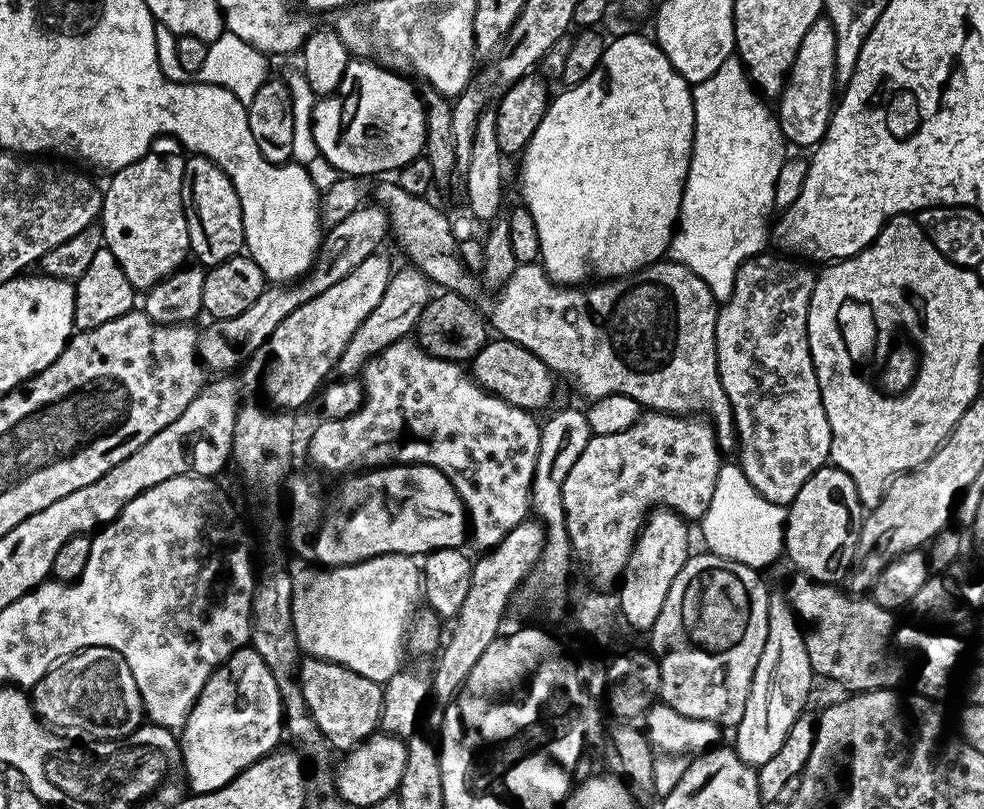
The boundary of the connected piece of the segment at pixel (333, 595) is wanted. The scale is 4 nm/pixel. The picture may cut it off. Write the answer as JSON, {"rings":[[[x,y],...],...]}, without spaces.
{"rings":[[[382,554],[337,568],[304,566],[292,578],[294,634],[305,657],[341,664],[383,685],[402,666],[408,621],[421,600],[422,568],[411,556]]]}

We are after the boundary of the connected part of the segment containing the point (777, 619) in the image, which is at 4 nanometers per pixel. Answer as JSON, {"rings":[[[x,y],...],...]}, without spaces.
{"rings":[[[769,595],[766,646],[762,646],[762,655],[758,657],[758,666],[754,670],[754,682],[750,682],[750,698],[746,698],[746,711],[742,713],[742,722],[738,722],[734,729],[734,747],[742,762],[746,762],[751,768],[759,769],[761,764],[774,758],[774,754],[782,747],[786,734],[790,734],[790,726],[794,726],[794,722],[805,711],[808,695],[812,692],[812,680],[814,681],[814,673],[810,666],[810,654],[806,654],[804,632],[800,628],[796,612],[783,595]]]}

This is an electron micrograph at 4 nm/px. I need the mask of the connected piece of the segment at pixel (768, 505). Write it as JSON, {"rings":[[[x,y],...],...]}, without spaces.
{"rings":[[[726,462],[721,465],[710,506],[700,519],[700,526],[705,547],[716,556],[765,570],[784,552],[785,519],[785,505],[762,498],[762,494],[750,485],[740,466]]]}

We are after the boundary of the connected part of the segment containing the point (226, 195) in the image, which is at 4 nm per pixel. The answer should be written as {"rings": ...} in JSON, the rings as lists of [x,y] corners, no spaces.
{"rings":[[[195,154],[186,159],[182,178],[182,202],[190,234],[190,252],[204,266],[221,264],[231,256],[241,255],[244,248],[244,223],[242,206],[230,178],[216,163]]]}

